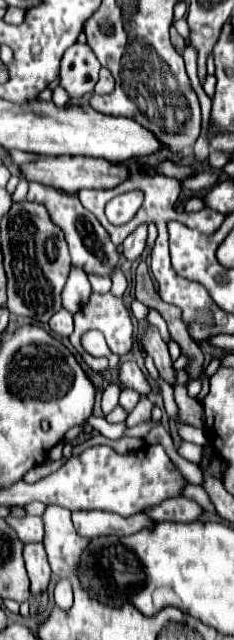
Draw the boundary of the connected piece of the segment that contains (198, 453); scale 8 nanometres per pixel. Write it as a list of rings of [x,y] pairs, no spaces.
[[[184,441],[182,447],[180,447],[180,455],[182,455],[184,459],[190,459],[190,461],[202,461],[202,447]]]

